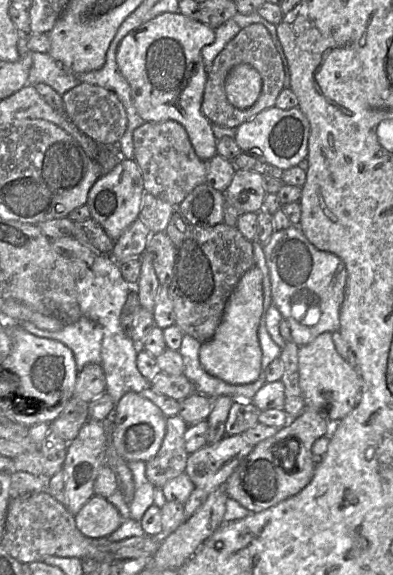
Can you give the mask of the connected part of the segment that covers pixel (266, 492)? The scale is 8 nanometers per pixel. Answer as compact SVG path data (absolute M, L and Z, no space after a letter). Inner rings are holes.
M279 428L275 435L255 445L226 481L224 489L228 497L251 513L259 513L301 492L311 482L316 464L312 452L307 449L303 459L300 455L295 459L293 454L288 456L288 459L277 456L278 451L275 450L283 449L287 454L290 453L290 448L283 448L285 444L279 446L288 438L296 439L296 436L286 432L286 428Z

